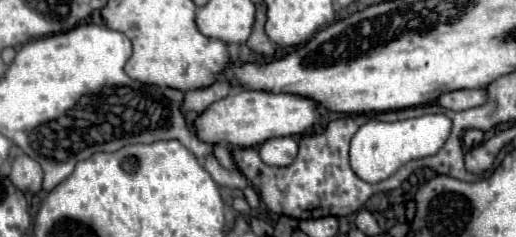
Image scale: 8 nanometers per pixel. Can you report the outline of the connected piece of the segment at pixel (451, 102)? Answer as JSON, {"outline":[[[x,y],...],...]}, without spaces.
{"outline":[[[457,89],[453,93],[443,93],[439,105],[451,111],[465,111],[485,103],[485,89]]]}

